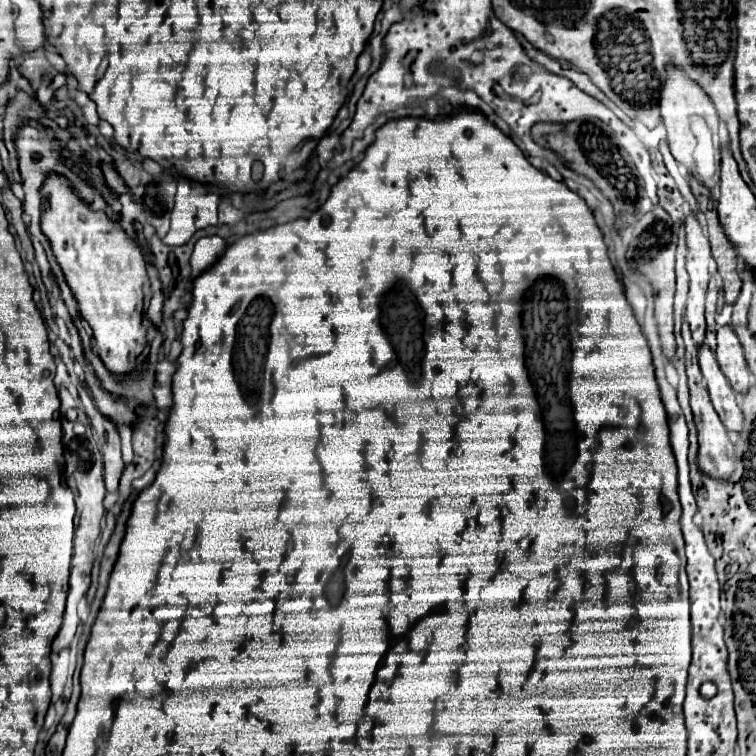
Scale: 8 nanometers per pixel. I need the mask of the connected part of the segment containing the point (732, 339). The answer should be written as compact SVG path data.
M730 325L718 327L718 347L716 347L716 359L720 363L722 373L728 377L730 385L736 391L746 391L750 387L752 373L748 369L742 345Z

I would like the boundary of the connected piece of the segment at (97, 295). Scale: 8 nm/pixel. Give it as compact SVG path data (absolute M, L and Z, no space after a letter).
M50 173L40 195L48 205L48 217L42 217L42 233L50 239L56 261L78 301L78 309L92 327L96 353L108 371L116 375L130 373L136 367L136 357L146 345L146 327L140 325L152 295L146 261L138 243L116 219L110 219L104 211L90 209L90 203L80 199L64 175Z

